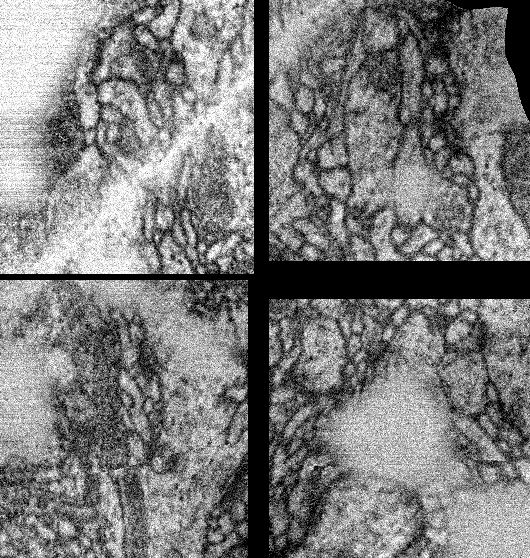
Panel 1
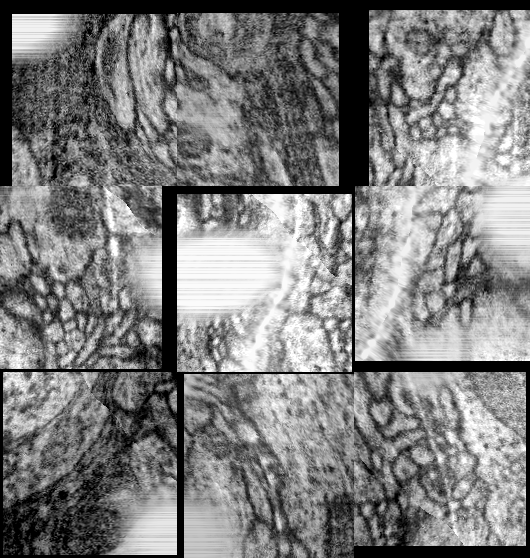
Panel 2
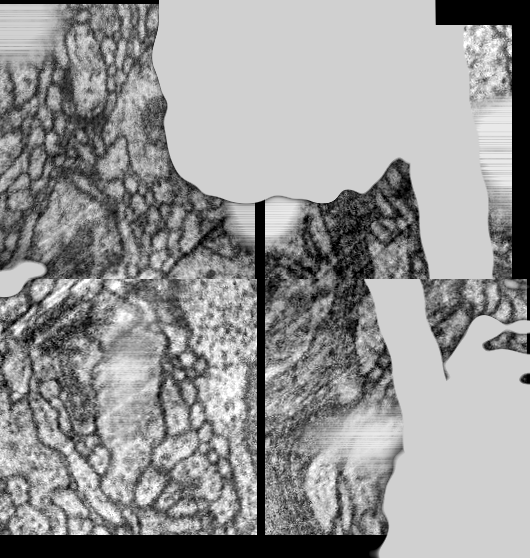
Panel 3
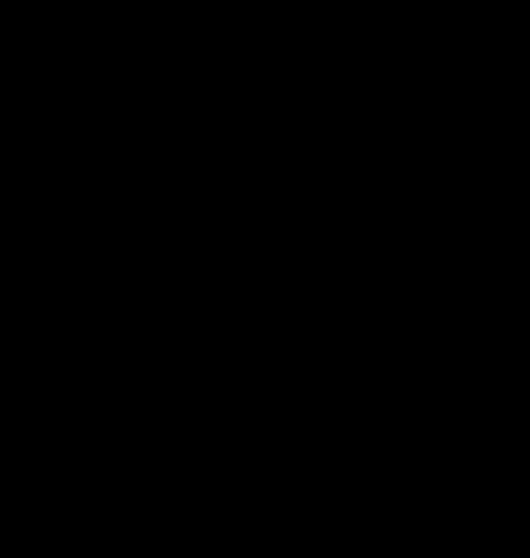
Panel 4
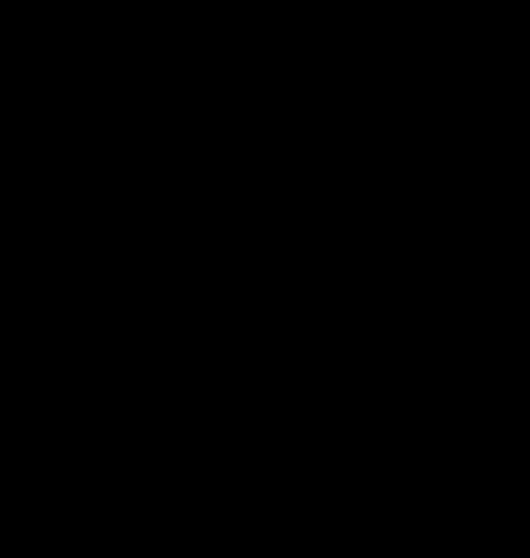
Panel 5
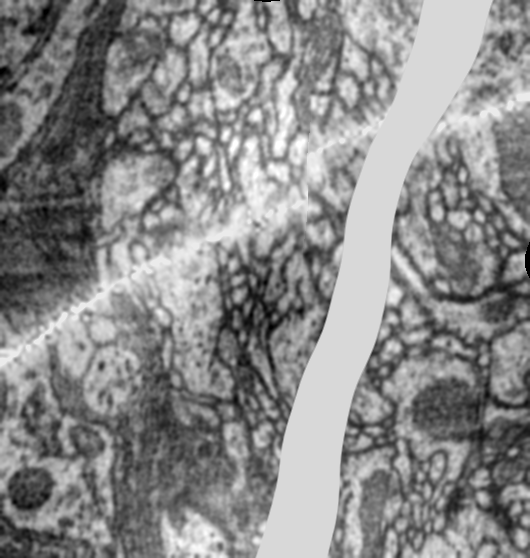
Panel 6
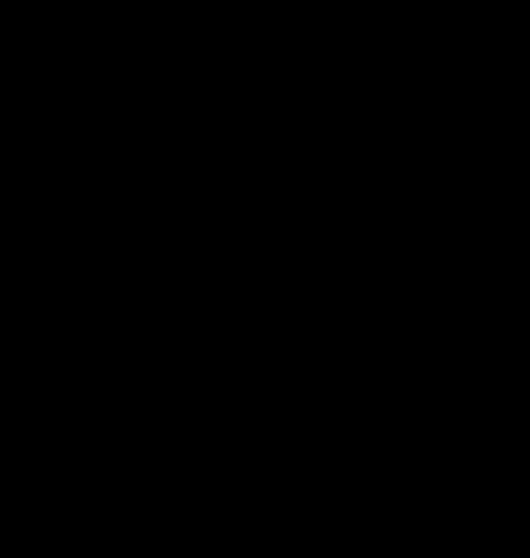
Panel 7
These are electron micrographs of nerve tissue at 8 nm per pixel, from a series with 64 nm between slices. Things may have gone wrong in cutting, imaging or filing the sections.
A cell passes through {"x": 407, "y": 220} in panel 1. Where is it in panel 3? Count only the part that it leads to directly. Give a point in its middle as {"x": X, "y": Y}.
{"x": 175, "y": 450}

